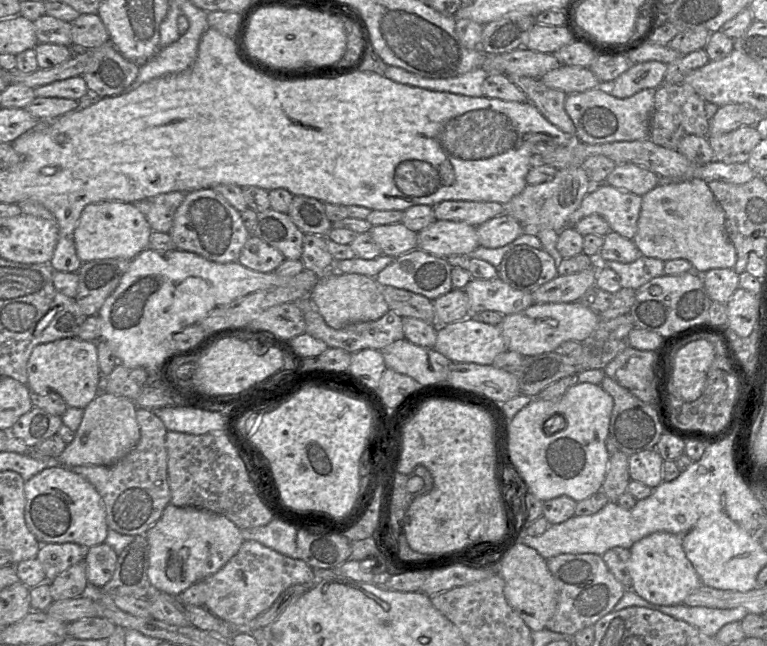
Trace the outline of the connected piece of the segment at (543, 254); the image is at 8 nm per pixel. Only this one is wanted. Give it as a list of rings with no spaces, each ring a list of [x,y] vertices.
[[[523,244],[504,255],[498,277],[515,289],[532,292],[558,275],[557,263],[543,248]]]

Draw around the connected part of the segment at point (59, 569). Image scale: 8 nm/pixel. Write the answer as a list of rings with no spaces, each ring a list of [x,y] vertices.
[[[76,543],[42,544],[36,558],[43,566],[46,581],[52,581],[69,567],[82,562],[87,549]]]

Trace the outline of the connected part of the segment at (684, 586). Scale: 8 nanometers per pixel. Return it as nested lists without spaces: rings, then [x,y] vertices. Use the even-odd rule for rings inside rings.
[[[655,532],[635,542],[630,548],[631,590],[657,605],[682,604],[687,595],[700,587],[701,579],[687,558],[679,536]]]

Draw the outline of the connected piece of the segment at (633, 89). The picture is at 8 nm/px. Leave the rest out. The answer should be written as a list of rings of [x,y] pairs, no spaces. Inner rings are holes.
[[[647,61],[632,64],[632,66],[627,71],[625,71],[619,77],[617,77],[609,86],[604,87],[607,87],[608,91],[616,98],[628,98],[644,89],[648,88],[657,89],[658,87],[660,87],[664,83],[666,71],[667,71],[667,64],[660,61]]]

